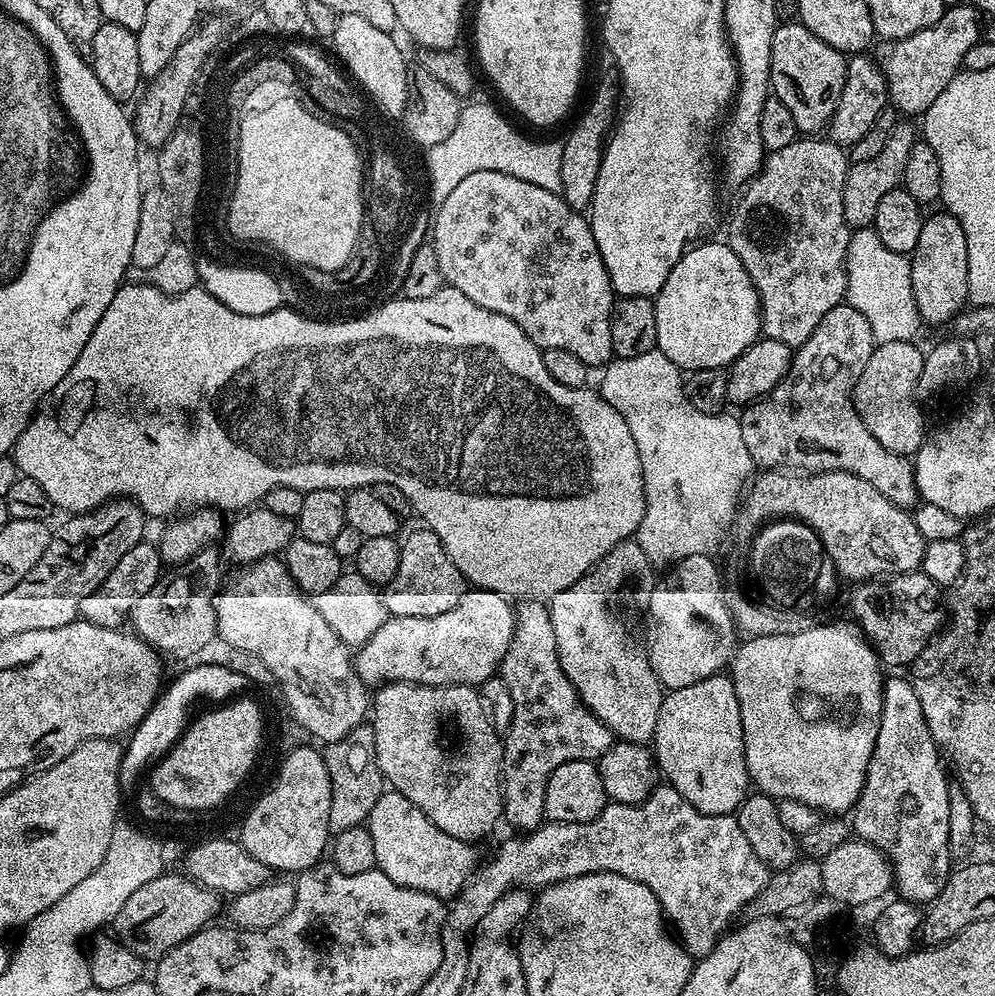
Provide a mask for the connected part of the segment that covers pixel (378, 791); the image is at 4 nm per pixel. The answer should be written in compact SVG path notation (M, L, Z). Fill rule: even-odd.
M367 723L359 724L341 740L333 740L323 749L326 770L332 783L328 831L335 834L342 830L361 827L367 821L374 802L386 791L386 781L376 761L376 736Z

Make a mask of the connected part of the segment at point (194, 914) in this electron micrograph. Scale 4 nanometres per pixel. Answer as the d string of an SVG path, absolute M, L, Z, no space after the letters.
M165 872L151 882L146 882L145 885L140 886L138 890L134 890L134 893L130 894L130 898L126 900L122 910L116 915L114 921L115 935L126 947L144 960L149 960L149 958L150 960L160 959L175 945L188 940L189 937L209 925L219 910L221 913L222 904L220 908L220 900L222 901L222 898L219 893L211 888L202 887L196 881L189 879L187 875L179 875Z

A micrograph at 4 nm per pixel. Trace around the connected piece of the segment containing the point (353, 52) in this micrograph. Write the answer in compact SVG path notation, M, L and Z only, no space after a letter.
M358 14L341 16L330 38L330 44L336 47L337 54L344 59L343 67L352 71L351 79L363 80L364 84L375 92L376 98L385 105L388 112L400 112L404 70L409 65L409 61L396 45L396 38L391 32L383 32L378 30L378 26L370 26L370 22L366 22L366 18L358 18Z

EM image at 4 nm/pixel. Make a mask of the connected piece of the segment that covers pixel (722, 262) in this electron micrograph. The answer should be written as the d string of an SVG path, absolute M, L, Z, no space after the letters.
M700 242L695 246L689 247L688 251L684 253L684 257L674 266L674 270L670 270L670 278L666 278L666 286L662 286L662 290L654 297L656 306L656 348L662 354L666 354L666 358L670 358L670 362L674 362L677 368L681 370L702 370L703 368L727 369L747 348L755 344L762 336L760 299L756 293L756 287L752 285L750 274L746 274L738 254L734 254L731 244L727 242L721 242L721 244L704 243L708 242Z

